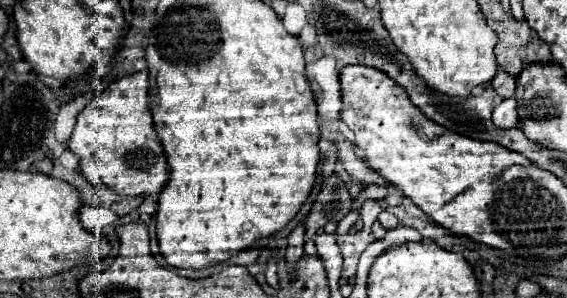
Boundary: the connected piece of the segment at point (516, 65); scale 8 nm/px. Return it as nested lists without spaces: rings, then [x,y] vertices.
[[[513,23],[513,27],[519,29],[519,35],[515,35],[515,31],[505,31],[505,25],[501,25],[499,43],[495,45],[495,55],[503,71],[517,77],[517,73],[529,63],[551,61],[549,45],[539,39],[531,27],[517,23]]]

